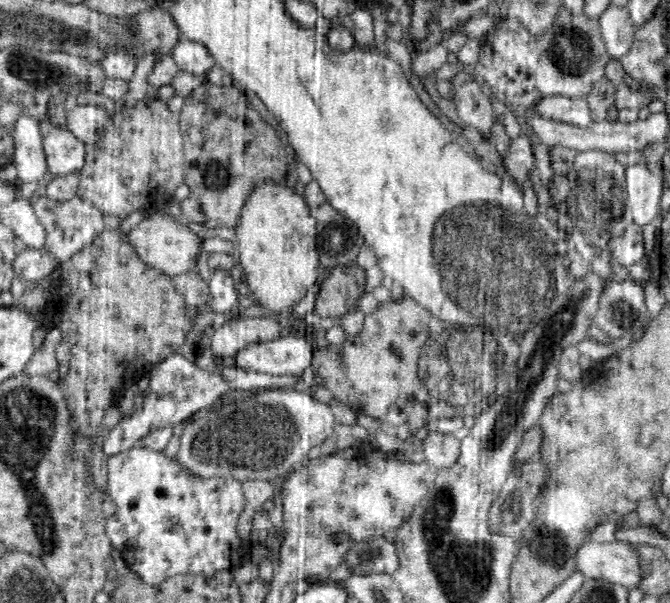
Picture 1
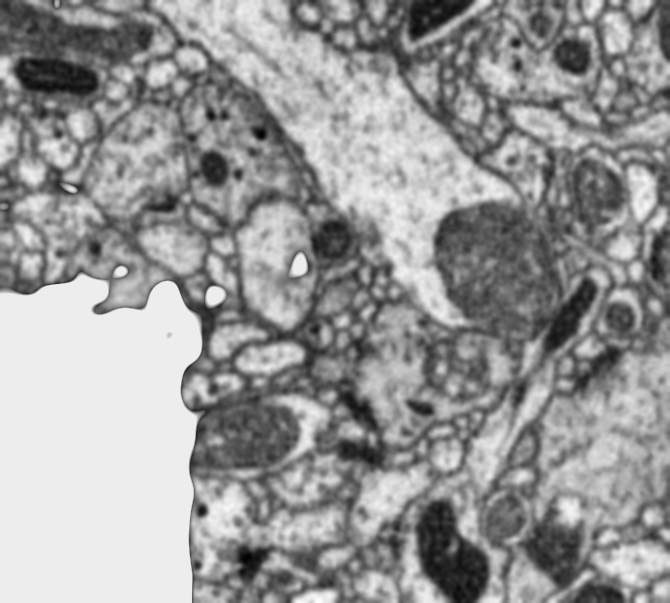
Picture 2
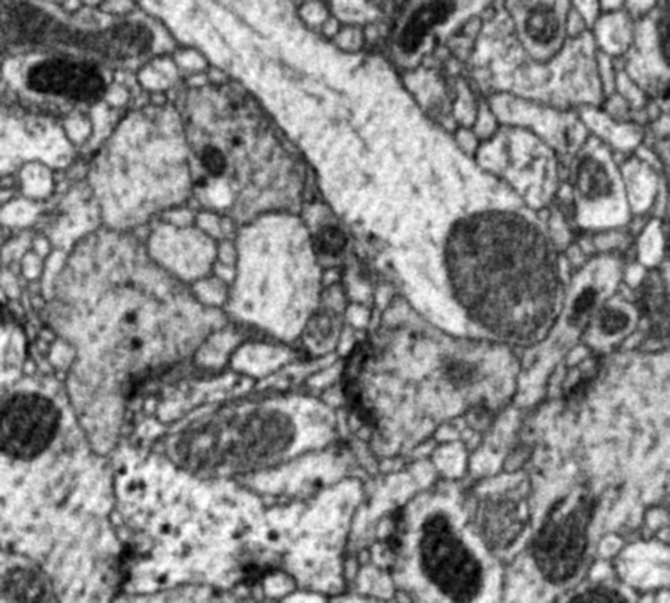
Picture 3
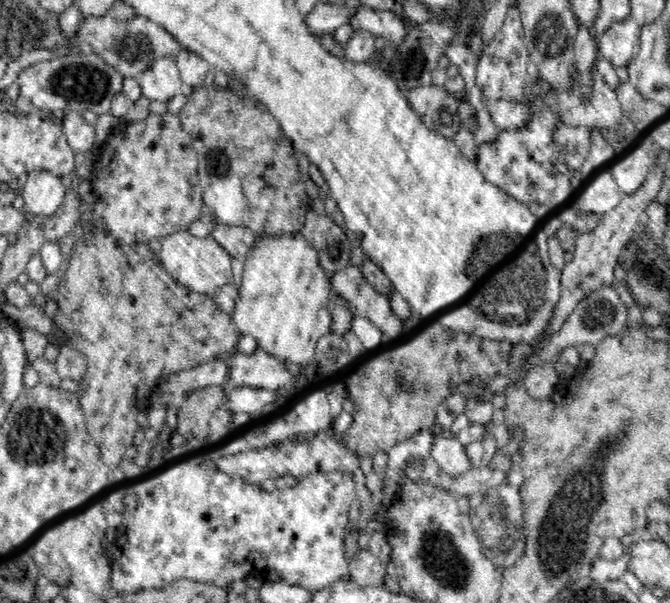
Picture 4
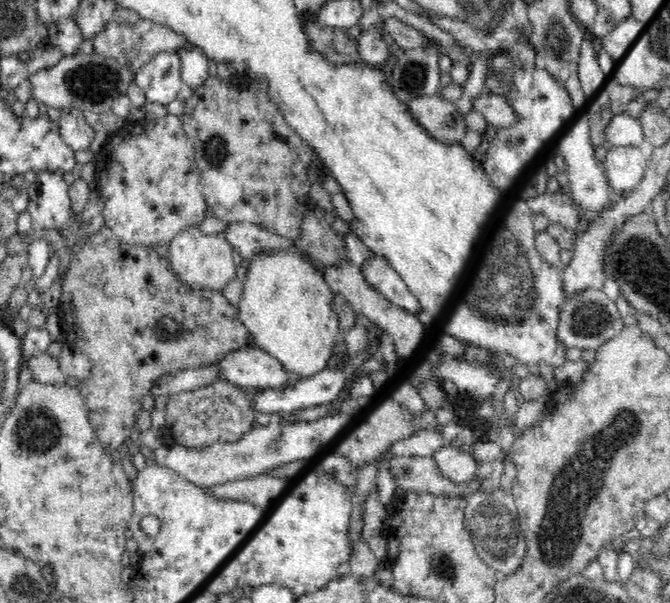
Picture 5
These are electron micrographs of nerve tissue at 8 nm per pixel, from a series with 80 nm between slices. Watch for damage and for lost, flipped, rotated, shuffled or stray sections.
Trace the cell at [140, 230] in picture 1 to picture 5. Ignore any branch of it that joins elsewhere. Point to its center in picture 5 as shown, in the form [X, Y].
[200, 260]

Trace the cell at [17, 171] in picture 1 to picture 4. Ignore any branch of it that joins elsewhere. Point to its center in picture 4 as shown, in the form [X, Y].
[43, 194]

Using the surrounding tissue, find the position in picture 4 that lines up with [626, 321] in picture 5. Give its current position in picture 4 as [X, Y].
[629, 319]

